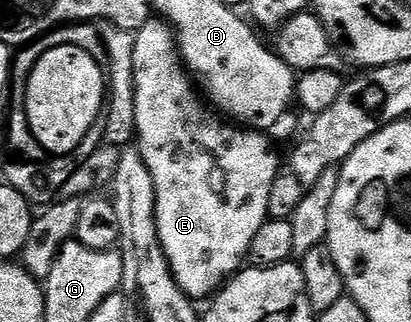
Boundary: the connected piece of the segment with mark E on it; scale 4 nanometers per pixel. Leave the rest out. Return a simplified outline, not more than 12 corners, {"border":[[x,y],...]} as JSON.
{"border":[[159,17],[134,35],[134,143],[189,299],[245,266],[282,170],[205,106]]}

